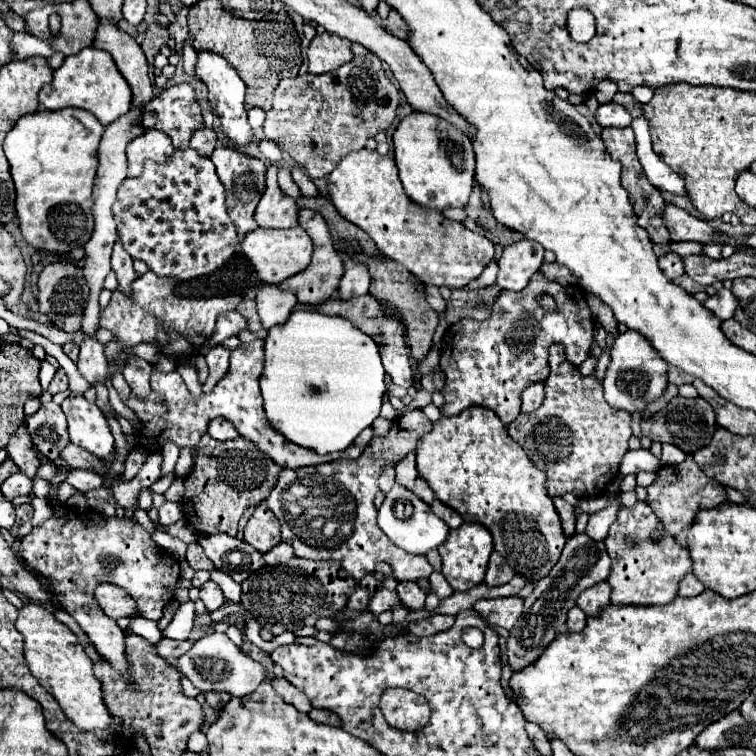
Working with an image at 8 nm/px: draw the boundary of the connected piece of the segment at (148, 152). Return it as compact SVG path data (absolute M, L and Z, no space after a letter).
M146 130L138 138L134 138L126 148L128 176L130 178L140 176L144 168L144 160L150 158L156 162L164 162L172 156L172 152L174 152L174 146L170 144L170 138L164 132Z

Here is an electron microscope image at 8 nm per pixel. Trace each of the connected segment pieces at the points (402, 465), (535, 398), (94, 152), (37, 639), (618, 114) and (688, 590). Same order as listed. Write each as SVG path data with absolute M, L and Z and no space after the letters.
M410 452L406 458L402 458L396 464L396 482L406 486L408 490L412 490L426 504L430 504L434 500L434 492L430 490L426 480L416 470L416 454L414 452Z
M530 384L530 388L526 388L526 392L522 392L522 412L530 414L534 412L544 400L544 384Z
M64 108L58 112L38 110L34 114L22 116L16 126L6 134L4 154L10 162L12 180L16 184L16 214L20 220L20 230L24 240L38 248L58 254L66 254L72 248L86 244L94 228L92 218L92 190L98 168L98 144L102 138L104 126L96 120L94 114L78 108Z
M24 604L18 610L16 630L24 636L24 658L26 666L34 674L34 678L50 692L62 712L78 730L96 730L96 728L120 728L120 720L112 716L102 698L102 686L92 674L92 660L84 652L84 646L78 642L76 634L58 622L52 612L48 612L40 604Z
M614 102L600 104L594 116L602 128L624 128L624 126L630 126L632 122L630 114L620 104L614 104Z
M690 572L682 578L682 582L680 582L680 596L698 596L702 590L706 590Z

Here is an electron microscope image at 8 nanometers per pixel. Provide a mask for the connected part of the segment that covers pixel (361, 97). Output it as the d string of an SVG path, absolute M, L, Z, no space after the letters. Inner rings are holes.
M374 54L354 56L338 70L320 76L300 74L280 80L262 130L264 136L288 152L310 178L322 178L338 166L338 160L362 150L368 138L380 130L388 130L396 118L398 102L400 90L390 82L382 60ZM380 98L386 98L384 108L378 106Z

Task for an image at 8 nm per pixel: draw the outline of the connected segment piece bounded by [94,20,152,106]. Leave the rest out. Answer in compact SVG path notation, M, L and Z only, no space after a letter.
M100 20L96 28L94 48L106 50L112 54L118 70L128 80L134 104L144 106L152 98L152 84L148 78L148 62L140 48L140 44L126 32L118 28L118 24L110 24L108 20Z

